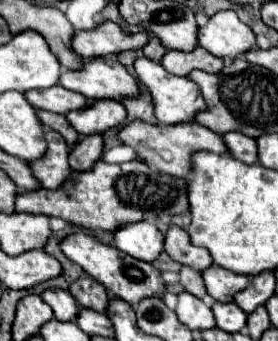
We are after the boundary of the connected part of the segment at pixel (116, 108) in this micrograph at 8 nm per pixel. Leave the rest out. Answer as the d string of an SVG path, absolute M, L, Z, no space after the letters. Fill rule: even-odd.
M116 101L92 103L92 107L84 107L84 111L70 111L68 121L82 135L102 135L112 127L120 127L126 119L126 107Z

